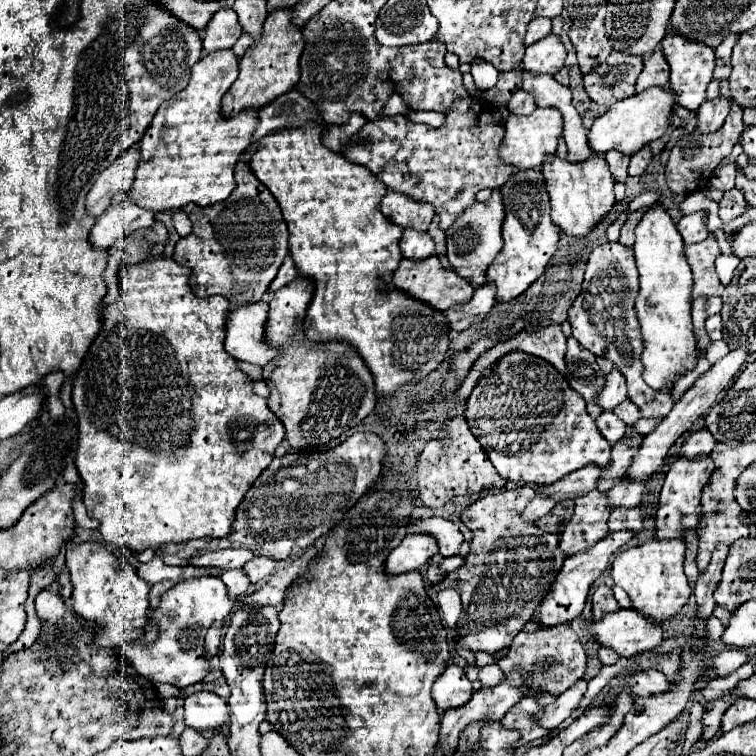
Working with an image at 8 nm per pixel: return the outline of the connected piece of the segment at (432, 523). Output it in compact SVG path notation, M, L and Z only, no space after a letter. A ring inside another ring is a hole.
M433 516L433 518L427 518L427 520L419 520L419 524L409 526L409 532L417 532L417 530L427 532L437 540L439 554L443 558L459 554L459 548L463 544L463 534L461 534L457 522L443 520L441 516Z

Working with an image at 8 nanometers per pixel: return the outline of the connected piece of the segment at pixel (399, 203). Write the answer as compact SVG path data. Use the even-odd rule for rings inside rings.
M387 192L381 200L381 212L393 224L399 224L401 228L415 228L417 232L425 232L435 214L429 204L415 202L397 192Z

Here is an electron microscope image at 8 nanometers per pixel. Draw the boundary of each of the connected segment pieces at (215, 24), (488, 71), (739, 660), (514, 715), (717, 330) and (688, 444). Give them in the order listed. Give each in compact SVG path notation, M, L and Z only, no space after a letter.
M231 8L219 10L205 28L203 50L205 54L213 54L217 50L233 48L239 36L241 36L241 26L237 22L237 14Z
M473 62L471 64L471 76L473 76L475 88L479 92L485 92L485 90L491 90L497 84L499 72L489 62Z
M723 650L713 658L713 670L717 672L717 676L727 676L731 672L735 672L739 666L743 666L743 662L747 662L749 654L745 650Z
M531 692L531 694L533 694L533 696L523 698L517 706L513 706L513 708L507 712L505 718L501 720L503 726L507 726L509 730L519 730L521 738L519 738L519 742L515 742L515 748L521 748L521 746L525 746L525 744L529 744L529 742L535 742L535 740L539 740L539 738L543 738L543 736L547 734L547 730L541 728L541 726L537 724L537 720L535 720L535 714L537 714L543 706L537 704L537 700L535 700L535 694L537 694L537 692Z
M719 314L709 316L705 322L705 330L711 340L721 340L721 316Z
M699 430L699 432L693 432L681 446L679 450L679 456L687 458L687 460L693 460L693 458L705 458L711 454L713 450L713 436L709 430Z

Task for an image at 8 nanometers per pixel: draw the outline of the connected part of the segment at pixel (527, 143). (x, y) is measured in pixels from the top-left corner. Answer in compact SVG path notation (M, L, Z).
M537 108L529 116L511 114L505 124L505 140L499 146L499 156L505 164L517 166L519 170L539 168L547 156L555 154L561 134L563 134L563 118L555 108Z

